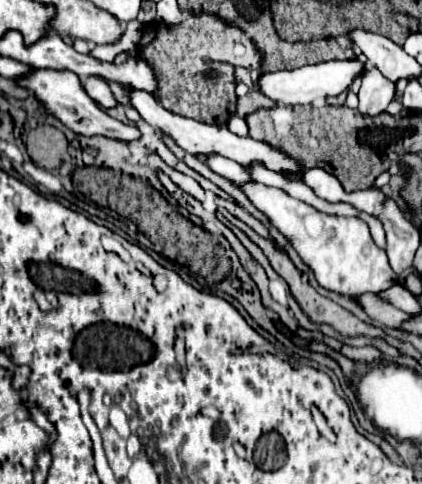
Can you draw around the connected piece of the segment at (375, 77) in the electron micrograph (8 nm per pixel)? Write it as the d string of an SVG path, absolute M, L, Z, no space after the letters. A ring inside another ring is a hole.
M369 67L369 75L363 77L357 97L359 97L357 111L361 115L379 115L395 99L395 85L387 81L381 75L381 71Z

